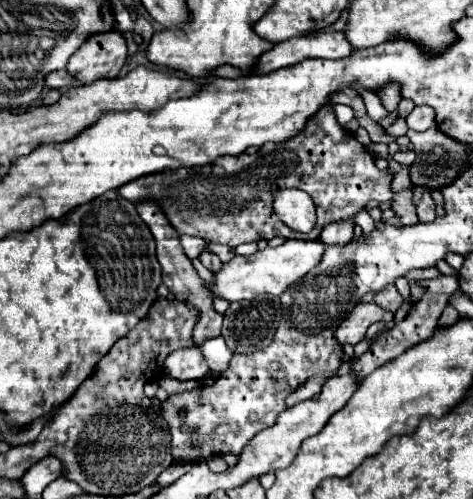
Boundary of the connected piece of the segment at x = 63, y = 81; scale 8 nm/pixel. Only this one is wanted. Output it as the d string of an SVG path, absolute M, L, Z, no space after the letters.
M60 69L60 71L52 71L46 75L46 87L48 89L68 89L72 85L72 77L68 71Z

